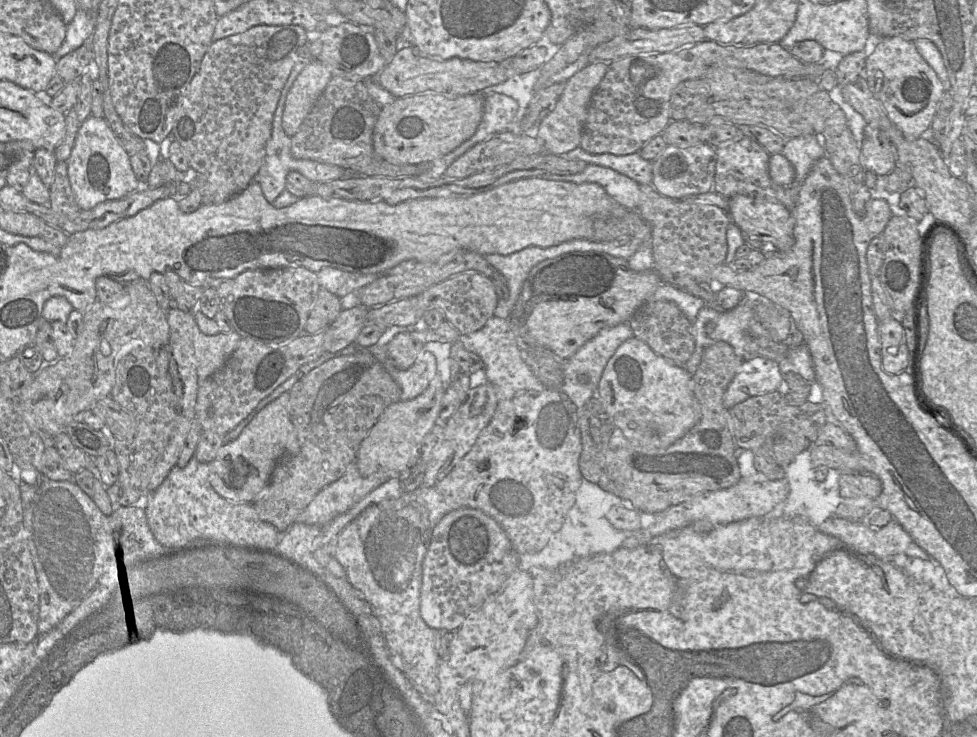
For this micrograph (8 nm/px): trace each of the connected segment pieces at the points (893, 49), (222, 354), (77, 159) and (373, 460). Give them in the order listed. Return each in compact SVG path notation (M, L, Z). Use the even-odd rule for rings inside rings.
M900 36L881 38L865 60L861 74L881 102L883 109L892 123L907 139L920 138L930 127L936 106L945 89L935 71L917 51L913 41Z
M198 325L192 326L191 340L200 381L221 369L236 349L242 337L236 332L203 334Z
M89 116L77 132L67 160L68 178L81 210L89 210L106 200L116 200L140 188L130 163L130 156L118 143L103 118Z
M437 372L421 395L412 400L398 401L388 406L360 444L355 459L359 473L363 477L385 479L398 477L425 435L438 423L444 393L445 389Z

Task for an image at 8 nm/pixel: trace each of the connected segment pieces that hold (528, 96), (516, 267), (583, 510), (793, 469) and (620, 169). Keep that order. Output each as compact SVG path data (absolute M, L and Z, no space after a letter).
M540 69L522 74L514 74L504 82L486 88L485 92L500 93L515 99L519 104L516 123L520 124L526 108L535 95L535 83L539 76Z
M631 238L631 241L627 246L620 247L617 245L616 240L610 242L596 242L596 241L586 240L586 239L575 239L575 240L563 242L559 245L552 246L549 248L540 248L540 247L531 246L509 255L488 254L485 255L484 258L492 267L498 270L506 280L506 284L509 290L507 306L508 306L509 316L510 316L513 307L518 300L524 280L526 279L531 269L537 264L539 264L540 262L570 252L588 252L588 251L603 252L617 258L628 260L644 243L646 243L645 240Z
M583 478L576 492L575 503L567 513L561 529L551 537L540 552L519 555L518 570L528 573L546 570L546 572L554 573L558 567L575 559L616 551L634 533L618 530L607 520L607 512L612 506L618 504L621 504L619 497Z
M807 449L802 453L796 455L793 461L784 466L787 482L789 484L789 494L787 498L777 505L770 513L765 517L779 518L802 518L816 528L824 523L825 520L834 516L834 513L842 503L842 497L839 491L839 477L841 472L837 469L830 468L825 481L819 482L815 478L816 467L811 461L811 451Z
M578 146L561 156L568 160L580 160L587 164L611 168L639 185L652 185L652 163L643 159L639 152L628 155L590 154Z

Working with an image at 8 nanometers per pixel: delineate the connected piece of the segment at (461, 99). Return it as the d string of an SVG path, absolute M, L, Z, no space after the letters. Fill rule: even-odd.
M482 91L448 98L437 92L426 92L397 98L392 104L381 109L373 129L373 147L389 163L426 165L450 153L474 135L482 120L484 95L485 92Z

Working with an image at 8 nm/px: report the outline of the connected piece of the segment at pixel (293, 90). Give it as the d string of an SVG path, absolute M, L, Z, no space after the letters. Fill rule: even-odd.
M317 60L298 75L286 96L282 115L282 128L288 136L298 131L331 78L331 71Z

